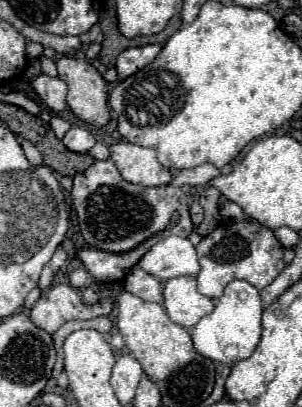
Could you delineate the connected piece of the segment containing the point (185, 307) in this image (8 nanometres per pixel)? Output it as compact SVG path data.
M175 277L163 289L165 311L169 319L185 329L191 329L201 317L213 311L213 301L197 291L195 277Z

